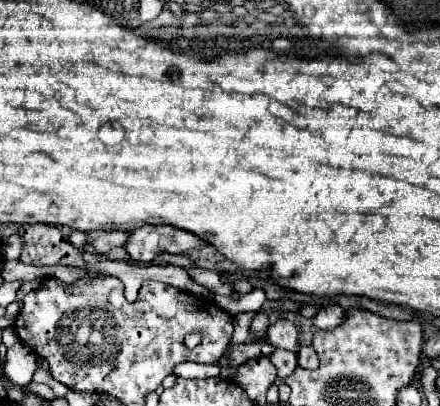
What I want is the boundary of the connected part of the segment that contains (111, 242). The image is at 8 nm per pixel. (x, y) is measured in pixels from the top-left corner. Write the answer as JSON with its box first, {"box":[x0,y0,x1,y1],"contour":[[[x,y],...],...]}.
{"box":[88,231,128,253],"contour":[[[94,231],[88,233],[88,241],[98,253],[110,253],[116,247],[124,249],[128,235],[128,231]]]}

